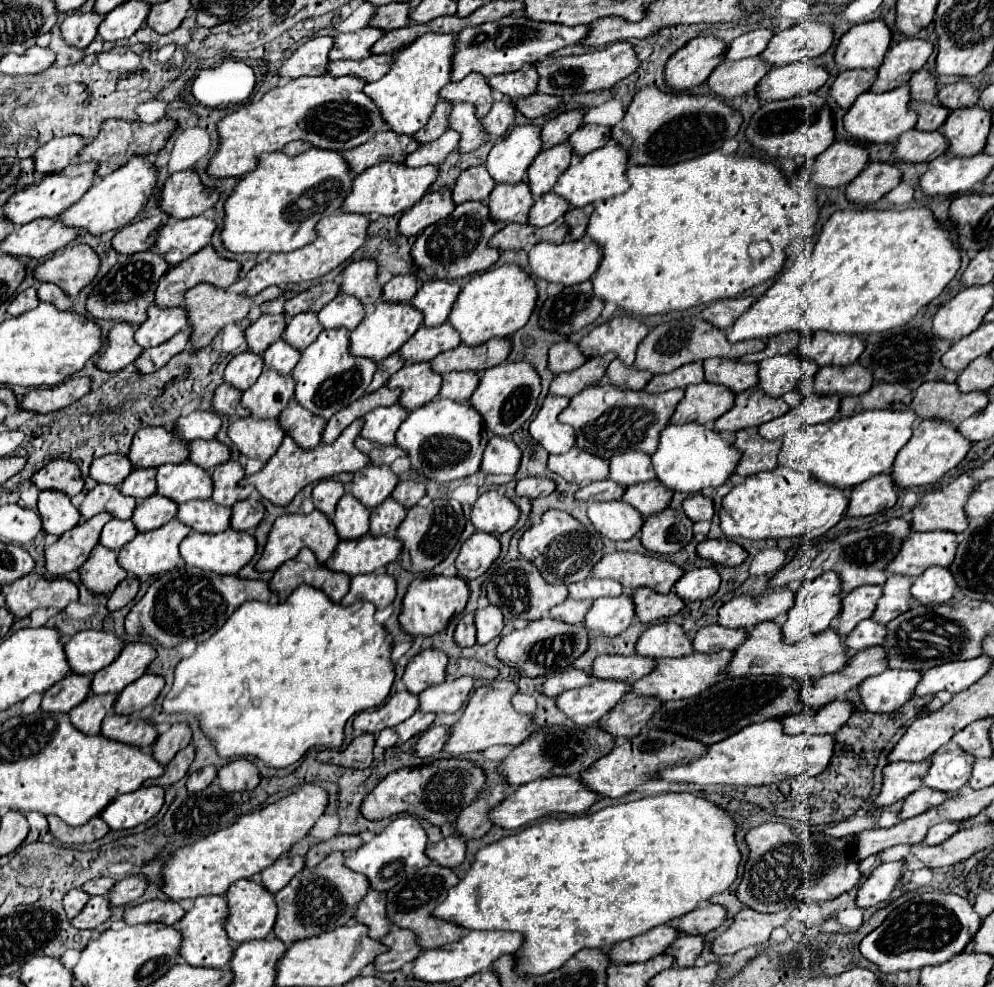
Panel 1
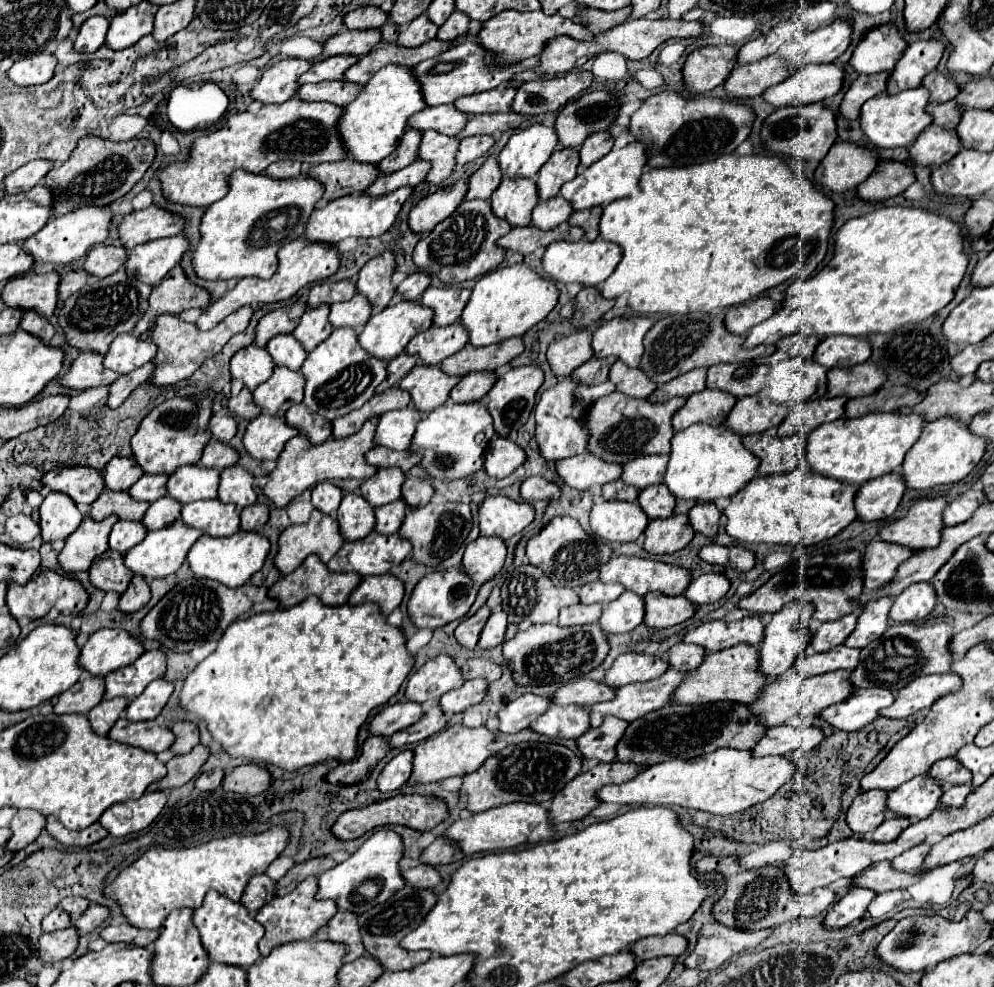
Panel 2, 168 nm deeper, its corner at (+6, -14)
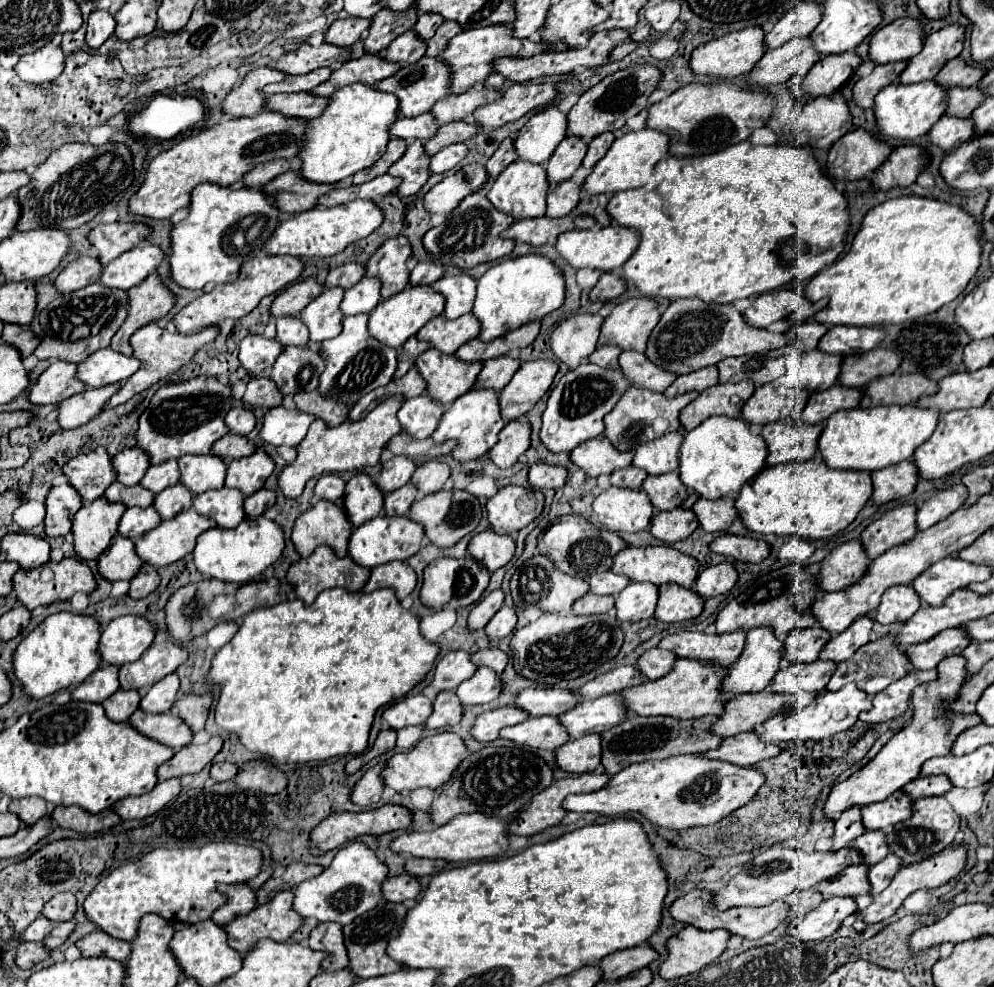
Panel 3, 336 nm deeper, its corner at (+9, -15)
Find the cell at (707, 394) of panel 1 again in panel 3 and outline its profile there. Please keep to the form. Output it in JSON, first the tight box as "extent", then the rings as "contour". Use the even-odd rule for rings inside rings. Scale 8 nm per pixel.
{"extent":[680,383,754,431],"contour":[[[736,383],[736,385],[714,385],[704,389],[688,407],[680,411],[680,423],[686,431],[698,427],[704,419],[712,415],[740,417],[740,407],[754,393],[752,383]]]}

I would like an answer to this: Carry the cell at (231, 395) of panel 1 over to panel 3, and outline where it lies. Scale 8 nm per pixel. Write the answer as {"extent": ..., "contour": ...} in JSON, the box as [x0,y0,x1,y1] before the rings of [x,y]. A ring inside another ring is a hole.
{"extent":[242,377,282,409],"contour":[[[252,377],[248,381],[248,389],[244,393],[244,399],[242,403],[250,409],[256,409],[256,407],[278,407],[282,401],[282,395],[280,391],[276,391],[276,387],[272,387],[272,381],[268,377]]]}

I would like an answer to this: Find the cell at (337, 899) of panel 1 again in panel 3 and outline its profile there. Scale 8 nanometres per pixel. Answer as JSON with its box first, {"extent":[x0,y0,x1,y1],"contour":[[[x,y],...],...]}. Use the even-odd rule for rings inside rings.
{"extent":[224,889,304,955],"contour":[[[292,889],[280,891],[266,905],[258,905],[252,913],[248,913],[244,917],[236,917],[232,923],[224,925],[224,929],[228,931],[230,947],[234,947],[242,955],[248,955],[252,951],[252,947],[256,947],[258,941],[264,941],[264,939],[272,939],[272,941],[280,941],[280,943],[288,941],[292,937],[292,933],[298,931],[304,923],[304,919],[292,909],[292,901],[294,901]]]}

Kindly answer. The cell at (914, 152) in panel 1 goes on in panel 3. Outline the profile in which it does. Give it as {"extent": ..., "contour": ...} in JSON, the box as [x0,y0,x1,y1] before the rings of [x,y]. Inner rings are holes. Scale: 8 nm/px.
{"extent":[926,115,974,153],"contour":[[[944,115],[926,133],[926,139],[932,145],[936,145],[938,149],[942,149],[944,153],[950,153],[952,149],[956,149],[964,141],[968,141],[972,135],[974,135],[972,119],[956,119],[956,117],[946,117]]]}

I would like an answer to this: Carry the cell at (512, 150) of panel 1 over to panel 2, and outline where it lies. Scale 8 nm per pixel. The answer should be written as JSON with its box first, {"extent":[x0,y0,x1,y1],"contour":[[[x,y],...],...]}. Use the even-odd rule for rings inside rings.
{"extent":[499,124,559,180],"contour":[[[533,124],[517,130],[499,154],[501,172],[509,178],[523,176],[535,180],[537,172],[551,158],[557,144],[559,142],[553,126]]]}

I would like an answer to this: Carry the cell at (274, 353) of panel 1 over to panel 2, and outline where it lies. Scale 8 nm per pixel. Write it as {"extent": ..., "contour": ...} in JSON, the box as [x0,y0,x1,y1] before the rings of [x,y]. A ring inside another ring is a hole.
{"extent":[267,334,307,370],"contour":[[[277,334],[267,342],[267,350],[275,364],[285,364],[293,370],[299,370],[307,358],[307,350],[303,350],[303,344],[293,334]]]}

